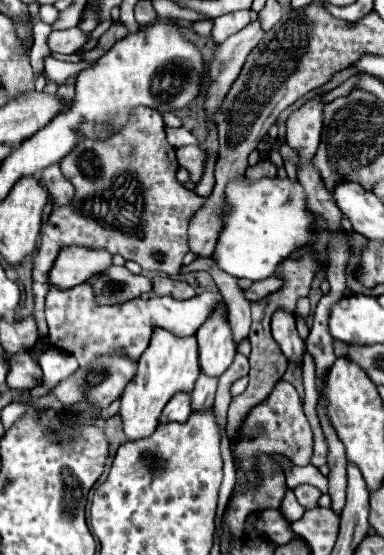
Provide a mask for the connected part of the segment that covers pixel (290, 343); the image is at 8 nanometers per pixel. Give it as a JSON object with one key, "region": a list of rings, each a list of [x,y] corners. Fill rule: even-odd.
{"region":[[[283,310],[275,312],[273,320],[271,320],[271,330],[273,330],[273,338],[281,346],[281,352],[285,354],[285,358],[301,366],[303,356],[305,356],[305,342],[297,334],[293,314],[283,312]]]}

